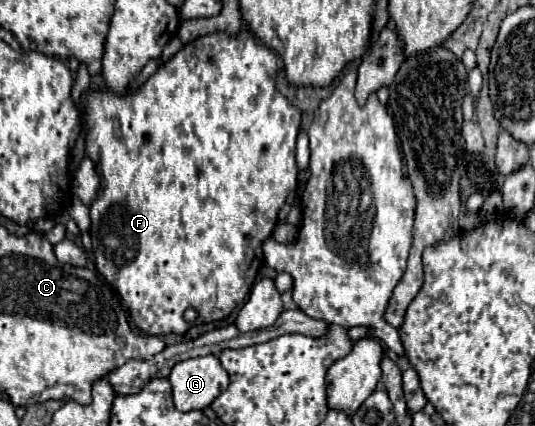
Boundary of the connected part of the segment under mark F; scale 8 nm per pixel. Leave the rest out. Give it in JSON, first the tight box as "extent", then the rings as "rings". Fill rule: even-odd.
{"extent":[82,26,300,336],"rings":[[[244,26],[238,36],[214,32],[186,44],[182,50],[178,50],[178,54],[174,54],[172,60],[164,62],[136,92],[114,94],[110,90],[96,90],[82,96],[82,102],[86,102],[86,118],[88,118],[86,156],[96,156],[98,170],[102,176],[98,198],[90,206],[90,218],[92,218],[90,236],[94,246],[96,268],[118,290],[130,320],[138,326],[142,334],[152,334],[152,336],[162,336],[170,332],[184,334],[190,328],[190,324],[184,320],[184,312],[190,306],[198,310],[198,318],[196,322],[192,322],[192,326],[222,320],[250,292],[258,268],[264,262],[262,240],[266,240],[272,234],[278,220],[278,212],[298,182],[294,146],[296,146],[296,136],[300,132],[300,112],[276,90],[276,72],[278,72],[276,52],[260,44],[254,38],[254,34]]]}

